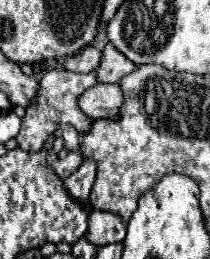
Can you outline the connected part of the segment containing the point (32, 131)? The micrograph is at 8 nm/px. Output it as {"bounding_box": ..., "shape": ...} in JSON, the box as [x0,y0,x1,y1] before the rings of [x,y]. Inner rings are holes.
{"bounding_box":[17,71,97,151],"shape":[[[47,71],[45,77],[39,81],[41,89],[39,89],[39,101],[35,101],[31,107],[27,107],[27,115],[21,119],[21,131],[17,135],[17,143],[23,151],[39,151],[47,139],[47,135],[51,135],[57,129],[57,121],[59,123],[69,123],[73,125],[79,133],[89,133],[89,127],[93,123],[91,117],[87,117],[81,109],[79,109],[79,97],[83,95],[83,91],[87,91],[89,87],[97,85],[97,73],[75,73],[75,71]]]}

